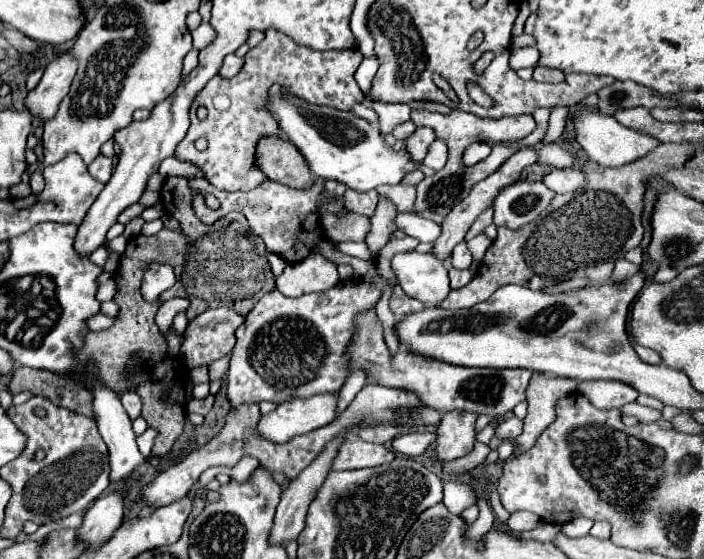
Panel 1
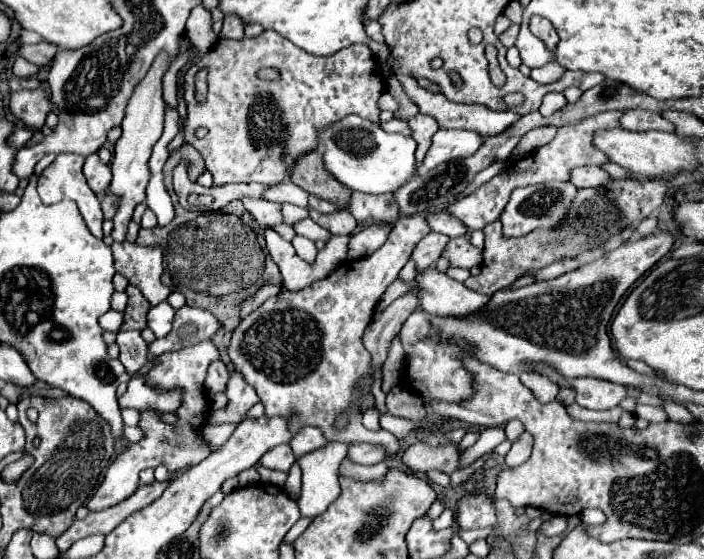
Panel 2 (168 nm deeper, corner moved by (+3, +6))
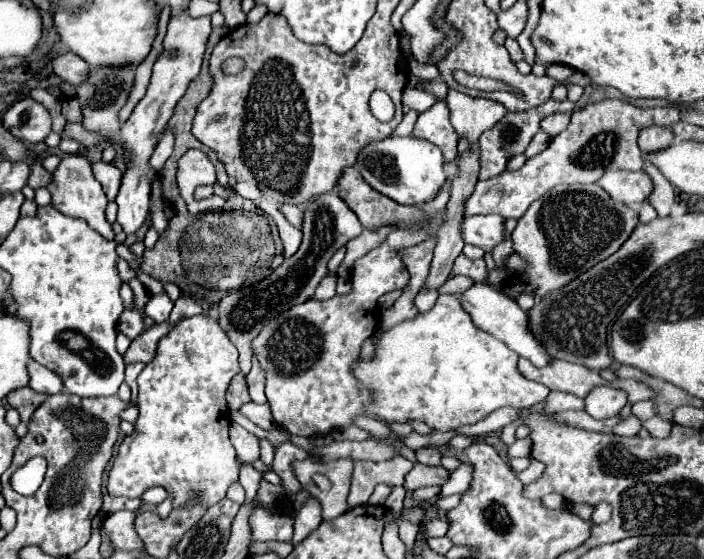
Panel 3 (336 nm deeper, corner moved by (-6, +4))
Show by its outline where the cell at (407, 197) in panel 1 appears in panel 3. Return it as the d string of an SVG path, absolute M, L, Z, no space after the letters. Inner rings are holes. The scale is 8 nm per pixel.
M436 102L430 110L420 112L412 134L436 144L442 150L446 160L452 160L452 156L456 156L458 134L454 132L454 128L450 124L448 108L444 102Z

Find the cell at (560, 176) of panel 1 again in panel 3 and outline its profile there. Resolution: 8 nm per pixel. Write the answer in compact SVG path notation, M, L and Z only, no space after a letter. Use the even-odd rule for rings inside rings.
M644 170L638 172L606 172L598 184L608 192L608 196L616 202L638 204L644 202L652 192L652 180Z

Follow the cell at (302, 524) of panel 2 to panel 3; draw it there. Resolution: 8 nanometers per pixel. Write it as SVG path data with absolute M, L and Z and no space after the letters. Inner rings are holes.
M306 458L294 464L294 472L304 490L320 500L324 520L334 520L350 508L346 504L346 498L354 472L352 458L340 458L332 462L312 462Z

